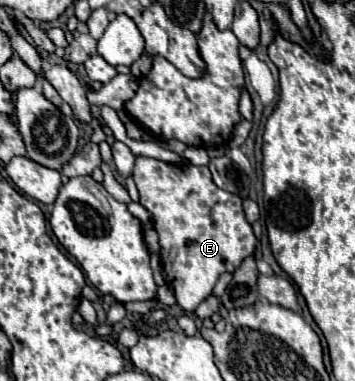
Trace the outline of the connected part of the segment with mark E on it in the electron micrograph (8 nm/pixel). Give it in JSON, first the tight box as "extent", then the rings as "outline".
{"extent":[134,158,256,312],"outline":[[[138,158],[134,182],[140,192],[140,204],[156,220],[166,282],[172,286],[178,306],[194,312],[210,296],[218,276],[234,272],[256,248],[256,236],[244,218],[242,198],[220,190],[208,166],[192,166],[188,162],[166,164],[152,158]]]}

